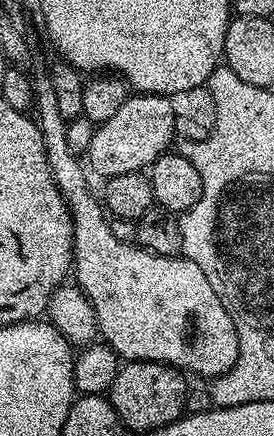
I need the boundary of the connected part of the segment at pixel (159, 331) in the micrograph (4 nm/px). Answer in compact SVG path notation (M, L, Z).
M49 89L36 90L33 95L33 107L34 110L39 110L37 122L47 150L49 169L53 173L55 184L59 186L59 192L67 202L67 207L71 210L71 221L75 224L73 279L75 275L74 282L83 290L85 297L89 297L97 313L102 342L112 347L120 360L164 363L192 376L204 375L204 380L207 381L233 369L239 356L237 329L221 297L217 297L213 285L209 285L209 277L205 277L205 273L197 269L192 259L179 255L158 255L135 243L117 241L117 237L113 237L108 216L96 192L87 187L88 172L85 167L83 171L82 165L79 164L80 158L69 149L66 141L68 120L64 119L61 109L57 109L57 93Z

